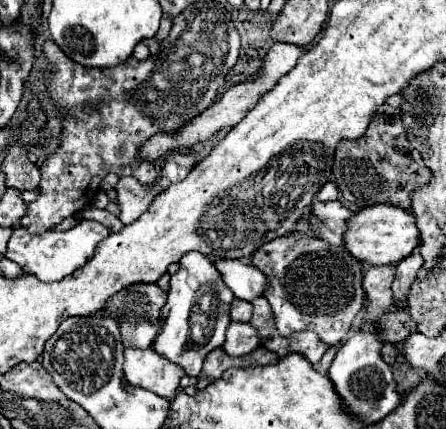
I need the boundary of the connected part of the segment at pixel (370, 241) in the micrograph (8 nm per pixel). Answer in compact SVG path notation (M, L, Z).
M377 204L363 208L347 222L345 232L345 248L361 262L371 266L385 266L385 264L397 264L405 260L409 254L413 254L415 248L421 246L421 234L417 230L417 222L411 212L405 212L397 206L389 204Z

